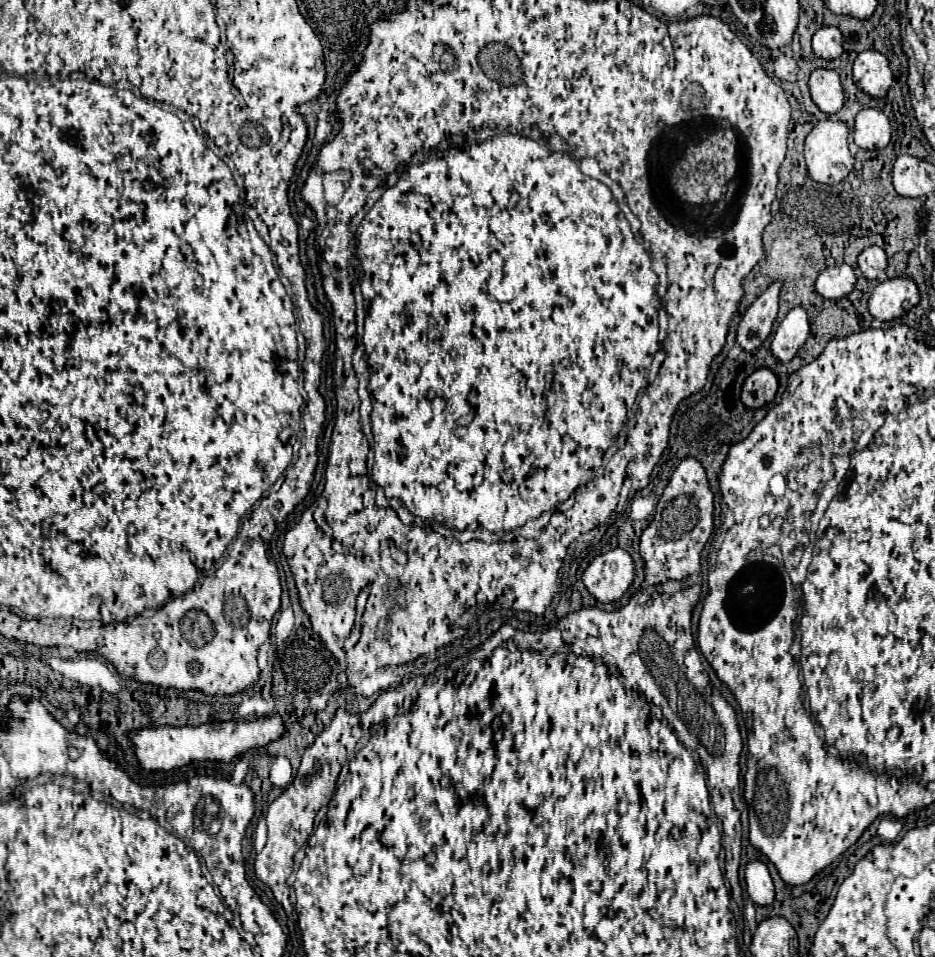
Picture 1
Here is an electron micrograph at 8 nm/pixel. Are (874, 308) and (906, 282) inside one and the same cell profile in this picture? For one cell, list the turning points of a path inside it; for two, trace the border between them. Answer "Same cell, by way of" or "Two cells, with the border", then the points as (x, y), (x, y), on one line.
Same cell, by way of (887, 290)

